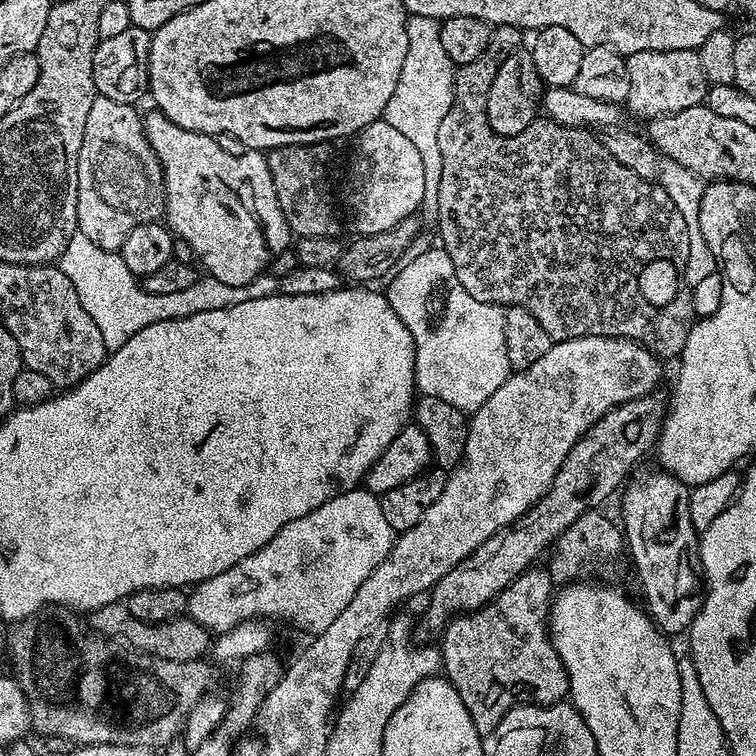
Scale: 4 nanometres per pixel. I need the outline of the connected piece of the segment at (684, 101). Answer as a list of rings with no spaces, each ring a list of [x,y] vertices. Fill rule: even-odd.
[[[697,49],[642,50],[638,54],[627,57],[627,61],[630,70],[630,94],[626,108],[636,116],[644,116],[645,121],[655,120],[657,116],[675,116],[676,113],[690,106],[705,103],[710,85],[706,78],[706,70],[702,70],[702,58]]]

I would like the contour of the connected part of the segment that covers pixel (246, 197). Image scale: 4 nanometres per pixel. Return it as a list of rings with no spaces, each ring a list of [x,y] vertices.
[[[155,110],[149,112],[149,116],[145,115],[143,117],[144,133],[154,150],[154,154],[158,158],[158,162],[162,166],[162,174],[164,175],[163,219],[166,221],[167,227],[191,247],[199,267],[201,269],[204,267],[203,271],[207,275],[213,276],[218,282],[226,282],[226,286],[244,286],[246,282],[250,282],[254,278],[261,276],[276,255],[282,254],[283,251],[290,248],[290,240],[288,242],[288,239],[290,239],[288,223],[278,206],[278,194],[274,194],[274,182],[270,178],[270,166],[268,165],[267,155],[260,150],[240,150],[240,153],[227,152],[220,145],[223,143],[217,137],[198,134],[194,130],[182,130],[182,126],[174,126],[174,122],[167,120],[161,112]]]

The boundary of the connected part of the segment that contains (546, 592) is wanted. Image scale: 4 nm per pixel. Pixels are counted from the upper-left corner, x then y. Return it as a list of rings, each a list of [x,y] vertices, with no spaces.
[[[533,566],[522,573],[506,590],[502,590],[488,604],[483,604],[481,608],[474,612],[466,612],[458,616],[453,616],[444,627],[442,635],[439,637],[438,647],[440,650],[440,662],[443,675],[452,683],[454,690],[458,690],[458,698],[462,698],[462,706],[466,706],[466,714],[470,716],[470,722],[477,733],[487,734],[493,732],[502,722],[502,718],[511,708],[519,708],[522,704],[559,704],[568,696],[568,671],[558,656],[558,650],[552,645],[552,637],[548,630],[548,618],[552,610],[552,597],[554,595],[554,583],[547,567]]]

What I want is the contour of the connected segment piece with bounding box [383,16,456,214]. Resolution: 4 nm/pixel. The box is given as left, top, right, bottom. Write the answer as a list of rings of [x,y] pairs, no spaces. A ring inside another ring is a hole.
[[[409,16],[406,26],[406,62],[402,62],[402,74],[398,74],[398,86],[390,94],[383,119],[395,126],[422,157],[422,170],[426,177],[426,194],[420,203],[428,214],[435,213],[438,202],[438,182],[442,174],[442,154],[438,154],[438,126],[450,110],[452,88],[456,84],[456,68],[450,54],[442,47],[441,21],[426,16]]]

